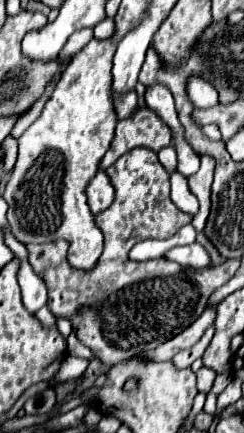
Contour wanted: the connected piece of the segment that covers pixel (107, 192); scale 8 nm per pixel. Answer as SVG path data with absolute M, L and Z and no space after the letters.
M97 172L93 176L93 180L85 188L85 196L93 214L99 214L105 208L109 208L115 192L113 192L113 186L109 184L109 178L105 178L105 172Z

